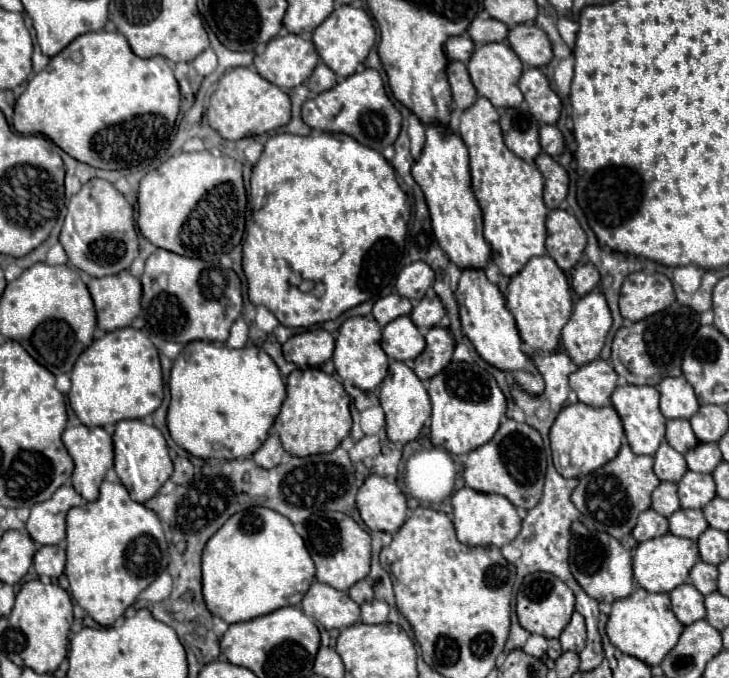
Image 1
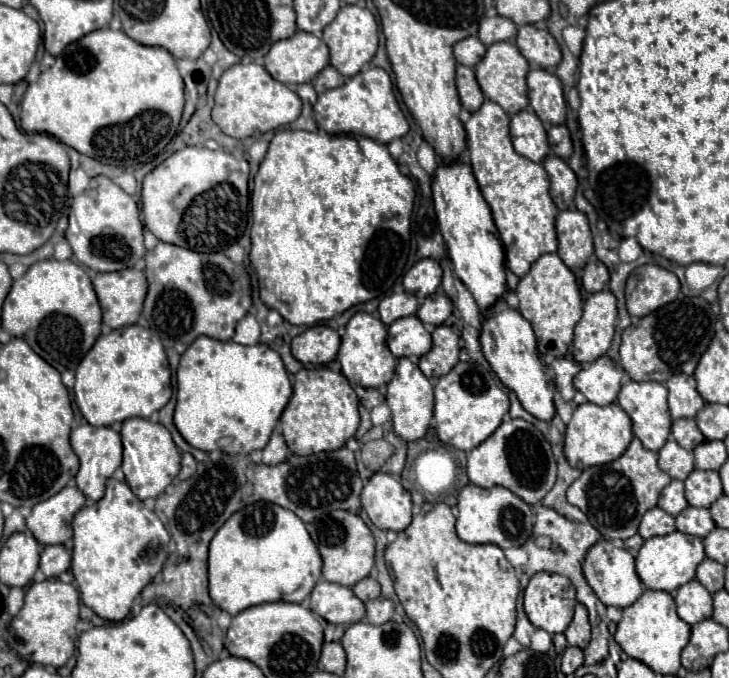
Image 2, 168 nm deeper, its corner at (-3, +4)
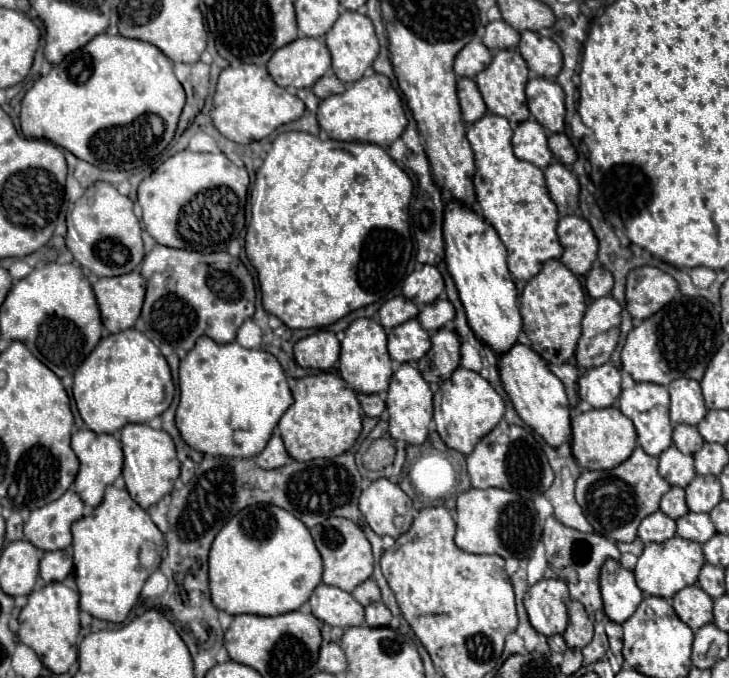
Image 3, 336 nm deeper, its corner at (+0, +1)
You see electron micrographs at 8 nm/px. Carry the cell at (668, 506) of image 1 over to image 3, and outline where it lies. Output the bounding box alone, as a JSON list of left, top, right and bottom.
[661,486,689,520]

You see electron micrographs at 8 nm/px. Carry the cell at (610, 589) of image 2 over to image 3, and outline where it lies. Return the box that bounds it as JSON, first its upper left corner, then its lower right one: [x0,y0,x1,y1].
[599,558,643,624]

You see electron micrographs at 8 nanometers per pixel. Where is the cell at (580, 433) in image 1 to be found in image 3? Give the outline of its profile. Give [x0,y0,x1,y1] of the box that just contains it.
[571,408,637,470]

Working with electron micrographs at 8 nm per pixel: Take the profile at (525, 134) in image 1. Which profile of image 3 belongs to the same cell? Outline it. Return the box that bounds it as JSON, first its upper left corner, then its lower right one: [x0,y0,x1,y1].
[513,118,553,170]

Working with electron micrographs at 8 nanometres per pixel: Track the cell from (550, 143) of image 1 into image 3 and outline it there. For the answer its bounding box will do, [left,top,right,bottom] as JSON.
[549,132,577,166]

